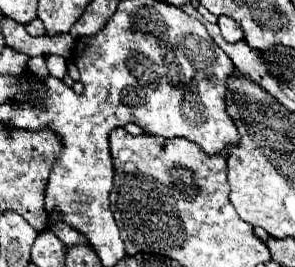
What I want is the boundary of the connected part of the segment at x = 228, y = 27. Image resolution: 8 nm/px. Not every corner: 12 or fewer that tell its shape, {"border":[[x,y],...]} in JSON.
{"border":[[219,16],[221,34],[227,42],[243,40],[233,18]]}

